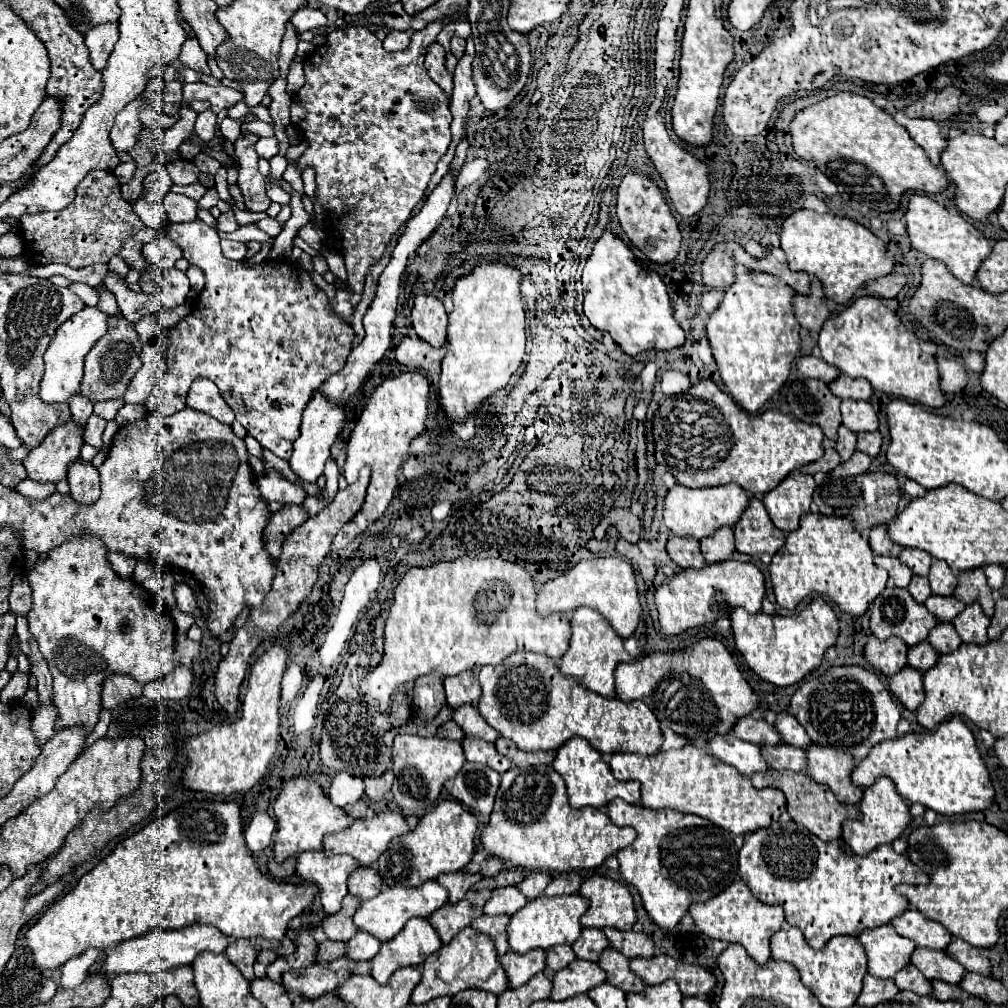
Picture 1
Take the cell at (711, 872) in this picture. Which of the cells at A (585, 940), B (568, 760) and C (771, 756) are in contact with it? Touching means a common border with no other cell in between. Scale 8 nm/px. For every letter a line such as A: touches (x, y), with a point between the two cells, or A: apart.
A: apart
B: touches (621, 799)
C: apart

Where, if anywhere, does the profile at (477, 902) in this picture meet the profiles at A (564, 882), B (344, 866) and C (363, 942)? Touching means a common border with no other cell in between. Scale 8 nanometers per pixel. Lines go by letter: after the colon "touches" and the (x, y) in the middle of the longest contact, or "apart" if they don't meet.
A: apart
B: apart
C: apart

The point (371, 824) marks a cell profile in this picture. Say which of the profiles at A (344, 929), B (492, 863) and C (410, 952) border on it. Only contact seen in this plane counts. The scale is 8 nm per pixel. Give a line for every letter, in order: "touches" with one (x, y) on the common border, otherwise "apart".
A: apart
B: apart
C: apart

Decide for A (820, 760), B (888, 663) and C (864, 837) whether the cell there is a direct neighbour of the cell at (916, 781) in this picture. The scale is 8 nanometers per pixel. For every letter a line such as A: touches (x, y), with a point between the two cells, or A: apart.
A: touches (851, 778)
B: apart
C: touches (895, 788)

